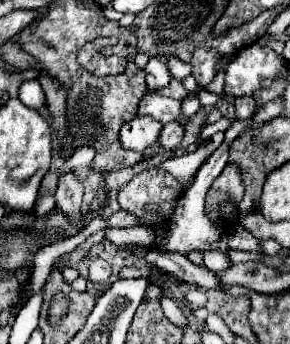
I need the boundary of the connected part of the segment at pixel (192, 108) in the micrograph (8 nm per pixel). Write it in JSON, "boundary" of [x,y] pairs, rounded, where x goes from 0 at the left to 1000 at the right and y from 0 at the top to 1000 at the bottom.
{"boundary":[[[648,267],[648,279],[628,291],[628,326],[634,326],[634,337],[669,337],[690,308],[697,302],[683,291],[683,267]]]}

